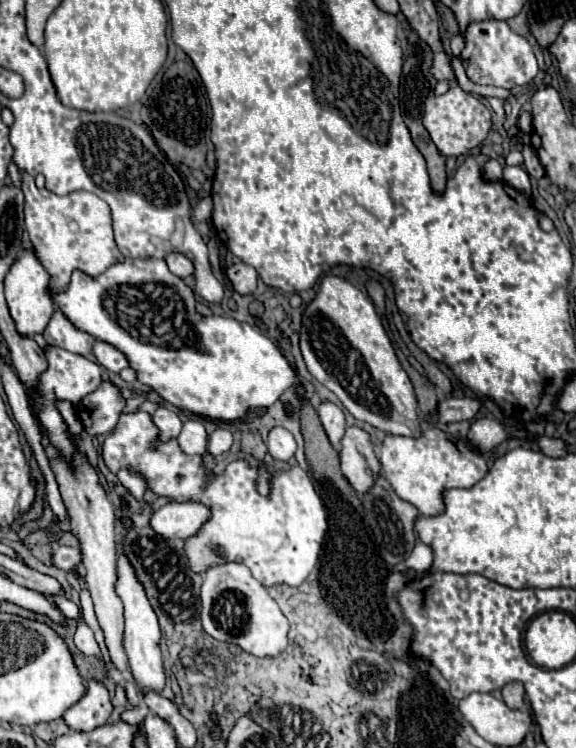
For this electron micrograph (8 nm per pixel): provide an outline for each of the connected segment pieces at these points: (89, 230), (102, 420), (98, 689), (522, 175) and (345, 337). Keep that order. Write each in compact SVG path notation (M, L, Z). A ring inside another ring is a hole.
M26 171L20 173L22 173L22 193L26 197L24 203L26 231L30 235L34 253L50 273L52 287L56 287L56 291L66 289L74 269L80 269L96 277L104 273L112 263L124 259L114 243L110 207L98 195L88 191L74 191L70 195L58 197L46 189L44 191L36 189L34 177L28 175Z
M102 383L94 393L78 403L78 415L90 435L100 435L110 433L116 427L124 407L126 401L122 399L120 389L112 383Z
M88 679L86 685L86 695L62 717L64 723L74 731L92 731L100 725L106 725L112 713L112 703L106 687L94 679Z
M504 165L504 181L530 197L530 177L520 165L514 165L514 167Z
M326 275L320 281L320 289L316 297L304 307L302 329L300 329L300 351L312 377L320 381L326 389L330 389L356 419L366 421L392 435L418 437L422 433L420 417L416 411L418 403L416 403L414 387L396 359L394 347L382 327L382 321L372 301L350 281L338 275Z

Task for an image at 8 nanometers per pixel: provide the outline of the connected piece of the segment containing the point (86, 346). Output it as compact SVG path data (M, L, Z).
M60 309L54 311L52 321L48 323L46 331L44 331L44 339L48 341L48 345L52 347L60 347L72 353L82 353L82 355L90 355L92 353L92 345L96 343L96 339L84 331L78 331L64 315Z

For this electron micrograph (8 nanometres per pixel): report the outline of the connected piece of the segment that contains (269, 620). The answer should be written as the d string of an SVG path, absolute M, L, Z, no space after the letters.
M224 563L210 567L204 573L200 601L200 623L210 637L234 643L254 657L278 657L286 649L290 623L278 603L268 595L268 589L252 577L246 565Z

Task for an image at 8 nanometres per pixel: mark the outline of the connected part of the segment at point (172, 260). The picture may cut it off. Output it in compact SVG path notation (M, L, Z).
M170 253L170 255L166 255L166 263L168 263L170 271L176 273L178 277L182 277L182 279L194 275L194 263L192 263L188 257L180 255L180 253Z

